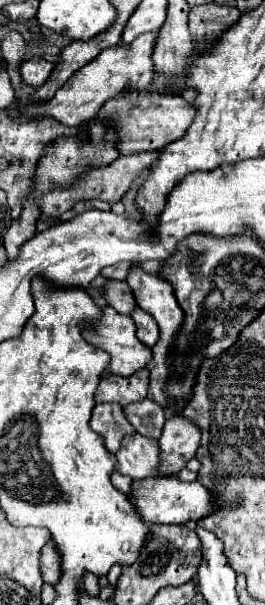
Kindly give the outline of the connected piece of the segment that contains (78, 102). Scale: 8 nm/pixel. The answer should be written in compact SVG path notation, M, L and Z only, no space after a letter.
M152 31L152 33L144 33L136 37L136 41L132 41L128 47L124 43L108 47L104 53L100 53L100 57L96 57L96 61L90 61L88 65L84 65L84 69L80 69L80 73L74 73L68 79L68 83L64 83L64 87L56 91L56 95L48 103L44 103L42 107L36 107L36 105L26 109L22 107L22 113L26 117L46 115L46 117L54 117L62 125L78 127L90 121L102 109L106 101L114 97L124 97L126 93L132 93L132 91L148 91L154 77L152 53L154 53L156 37L158 33Z

